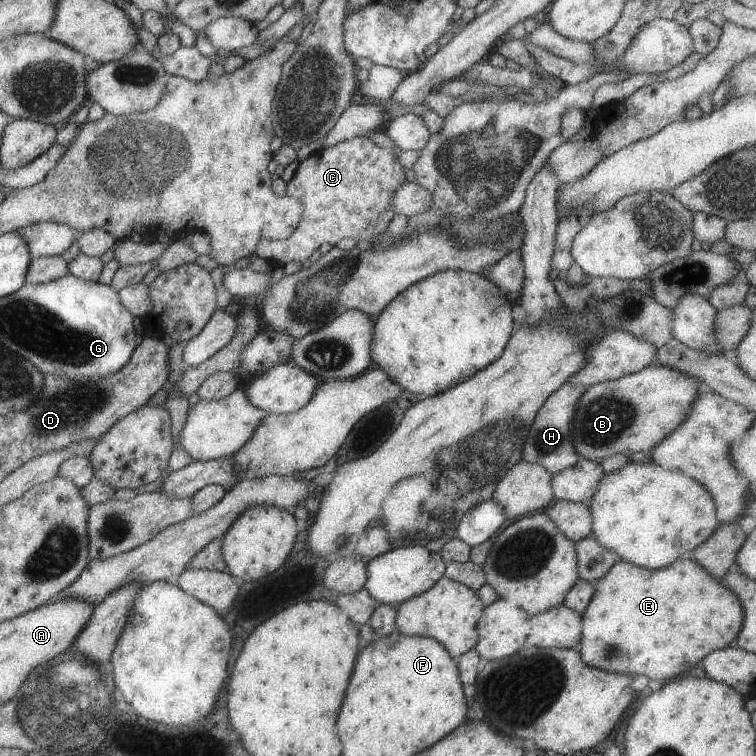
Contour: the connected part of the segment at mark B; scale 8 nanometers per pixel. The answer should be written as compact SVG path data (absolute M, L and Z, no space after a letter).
M654 363L640 372L586 387L575 408L575 451L597 463L616 453L649 453L693 410L694 399L704 388L695 378Z

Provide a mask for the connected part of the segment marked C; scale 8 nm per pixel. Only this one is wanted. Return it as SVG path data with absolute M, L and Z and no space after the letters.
M354 137L333 147L319 149L299 164L292 179L287 182L285 195L301 200L303 204L299 227L290 238L281 241L262 239L255 253L279 269L292 260L304 262L306 258L313 259L325 248L334 247L342 238L354 238L358 242L374 239L385 233L390 226L395 215L392 202L394 193L406 182L404 167L398 161L398 153L376 145L367 137Z

